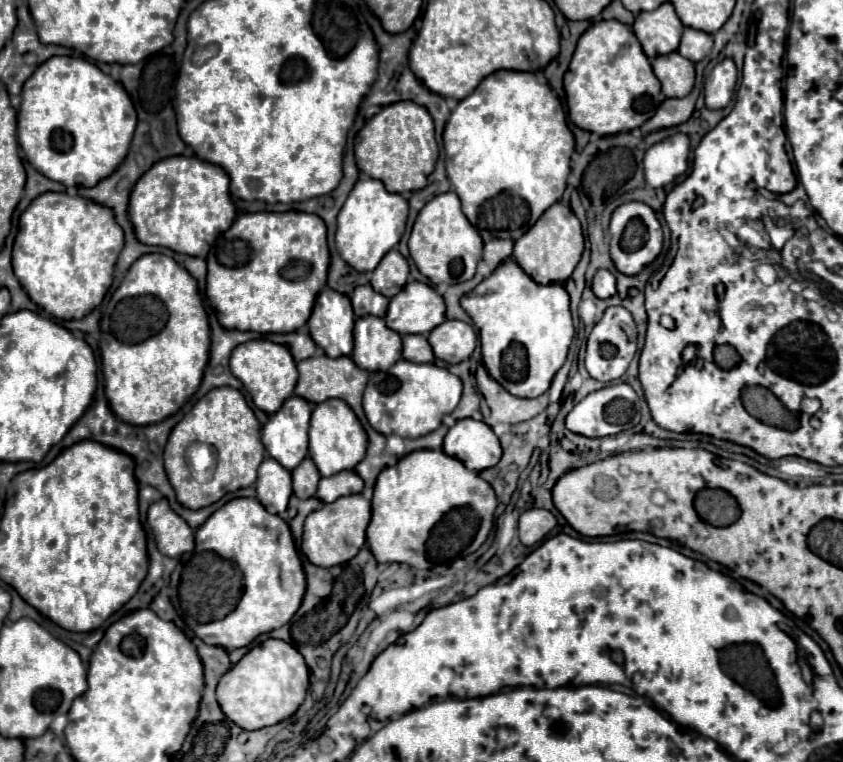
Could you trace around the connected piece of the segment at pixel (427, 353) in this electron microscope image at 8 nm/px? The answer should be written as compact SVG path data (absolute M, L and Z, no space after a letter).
M423 334L403 336L403 358L409 362L433 362L435 354L429 346L427 336Z

